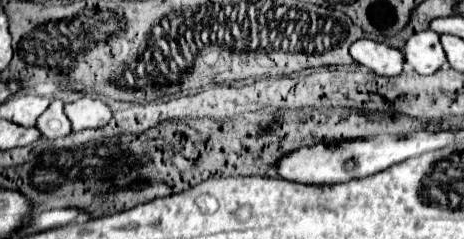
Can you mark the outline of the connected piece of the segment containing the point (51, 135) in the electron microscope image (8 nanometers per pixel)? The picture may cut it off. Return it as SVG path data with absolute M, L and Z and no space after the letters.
M55 99L51 101L51 105L47 107L47 111L37 119L39 133L47 139L59 139L71 133L71 123L67 119L67 115L63 113L63 101Z

